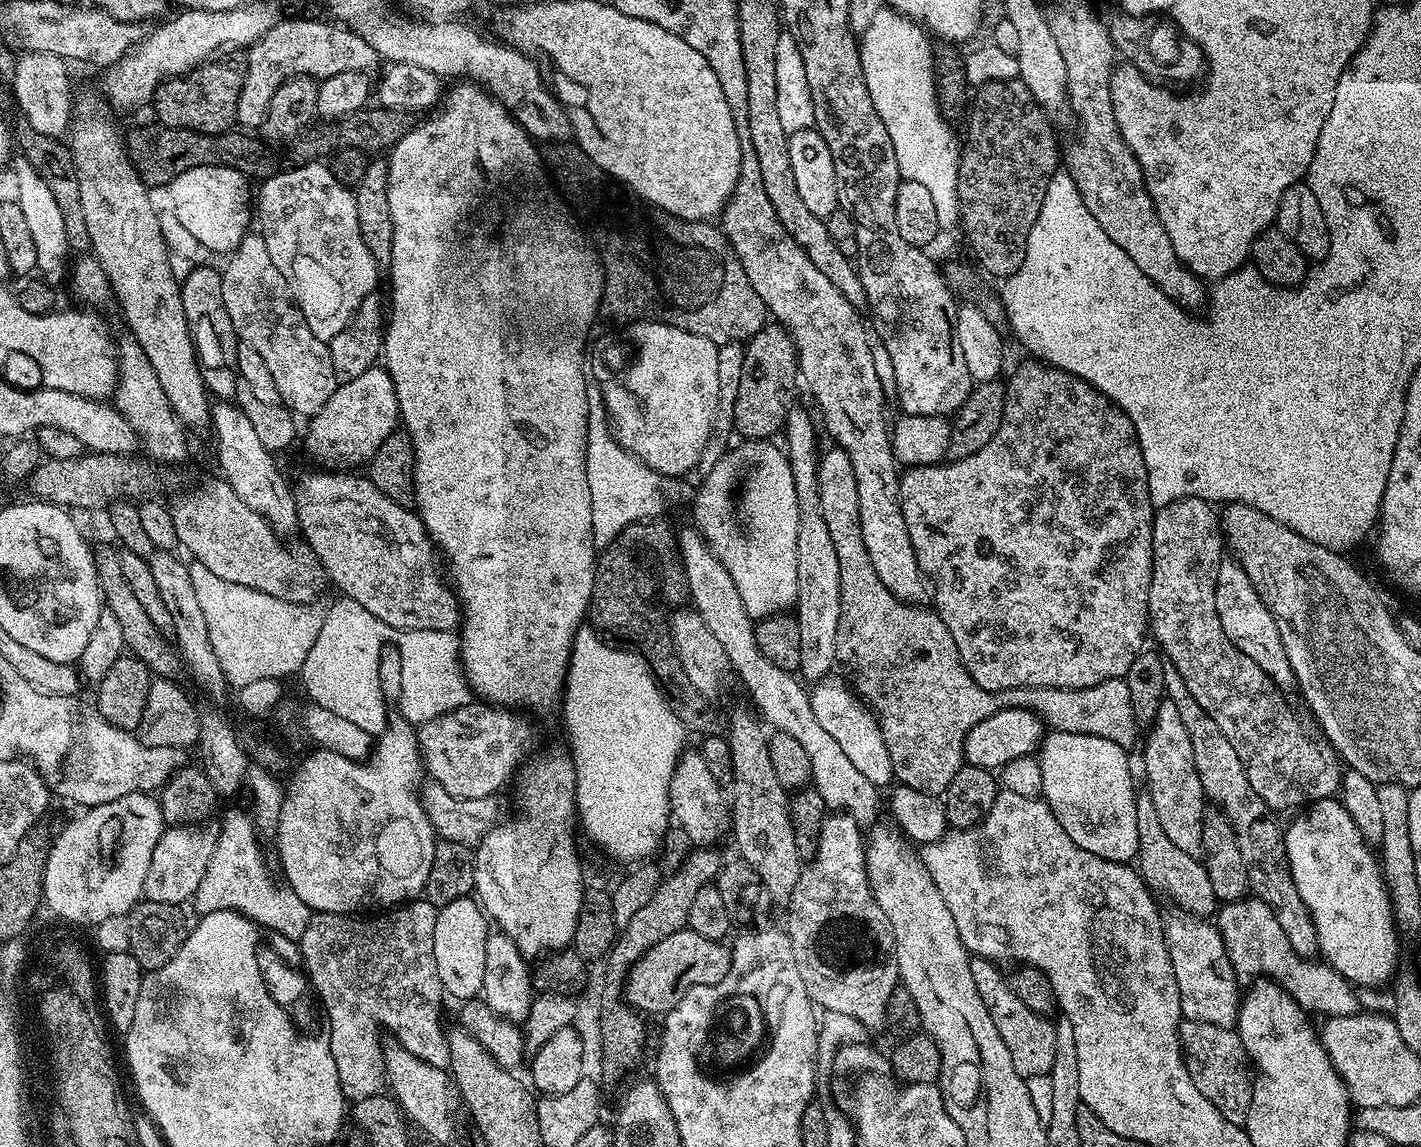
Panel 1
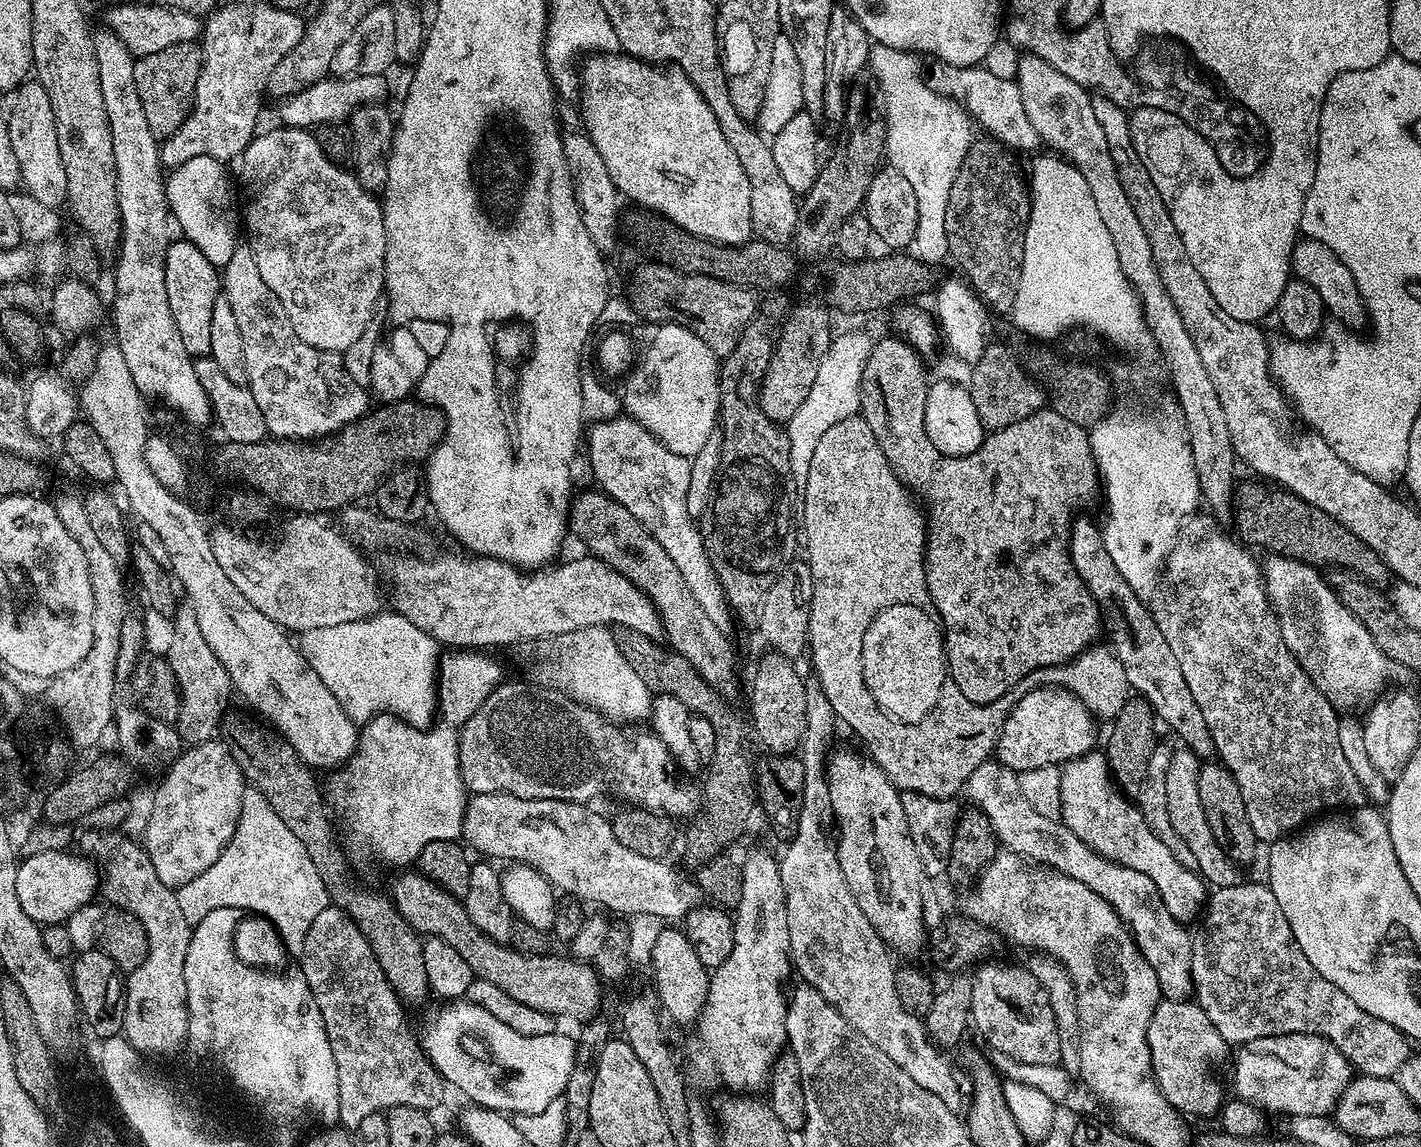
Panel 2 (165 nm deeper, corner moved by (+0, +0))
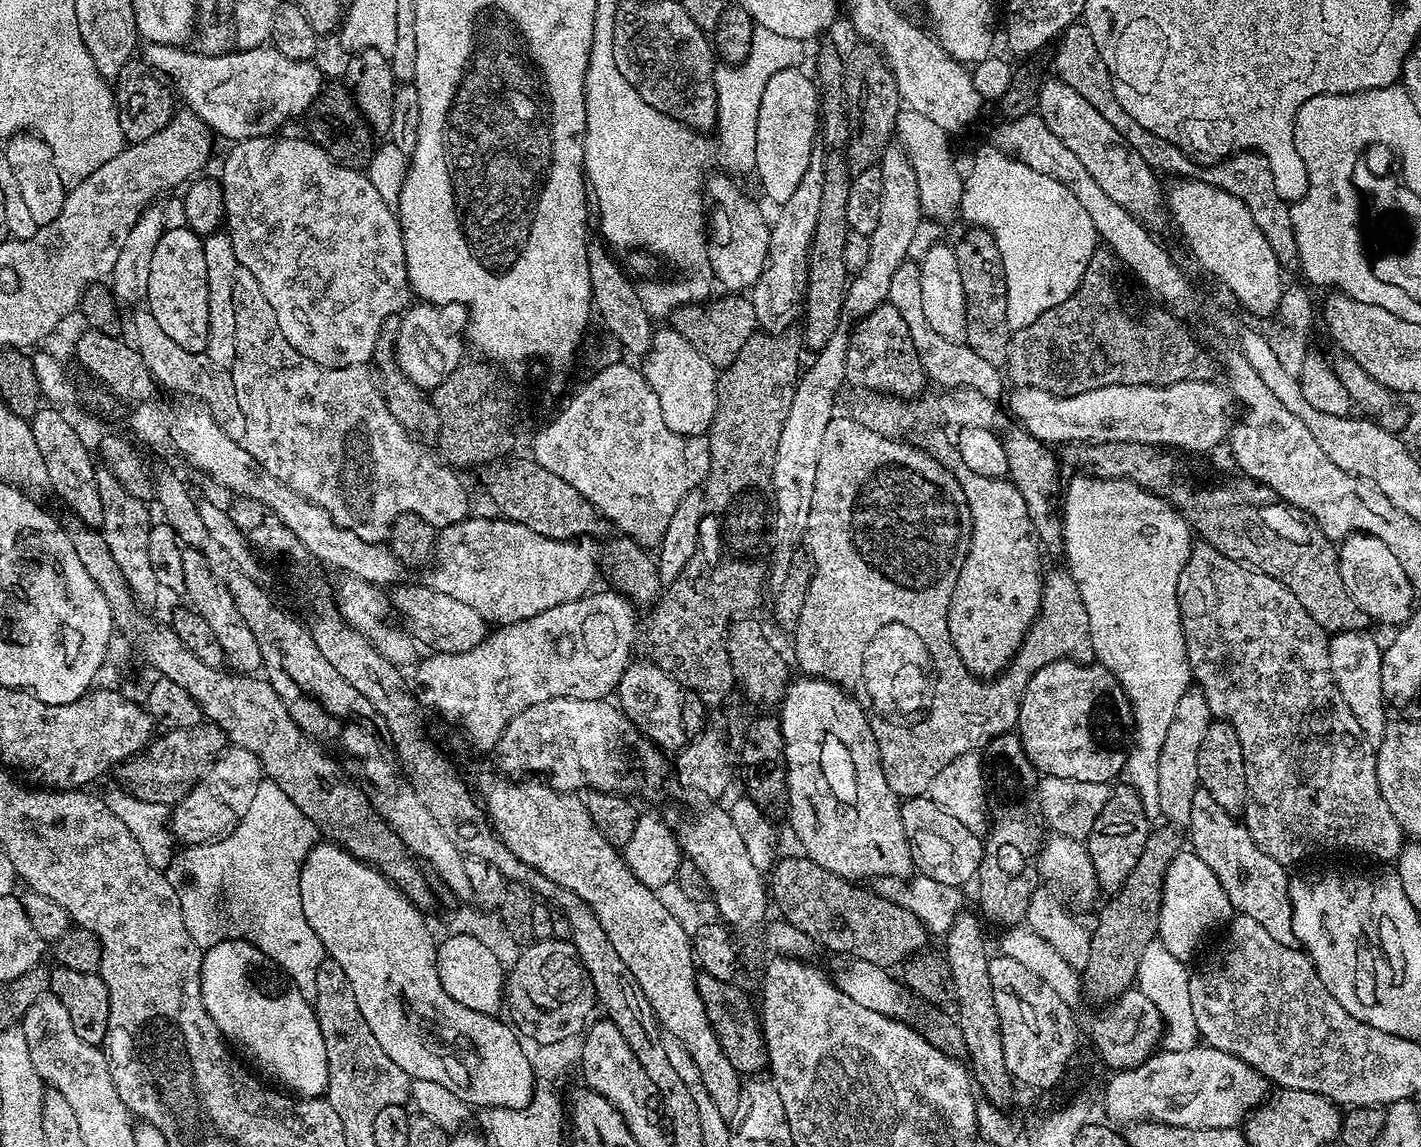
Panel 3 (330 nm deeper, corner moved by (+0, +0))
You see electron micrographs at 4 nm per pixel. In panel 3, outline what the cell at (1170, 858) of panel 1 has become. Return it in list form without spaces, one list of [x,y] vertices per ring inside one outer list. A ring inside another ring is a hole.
[[[1190,686],[1174,710],[1174,719],[1166,733],[1166,742],[1162,742],[1162,754],[1158,754],[1158,806],[1160,816],[1169,825],[1177,829],[1187,829],[1190,822],[1190,814],[1194,806],[1194,794],[1200,788],[1198,778],[1198,745],[1202,743],[1202,737],[1212,725],[1213,714],[1210,710],[1210,702],[1206,694],[1199,686]]]

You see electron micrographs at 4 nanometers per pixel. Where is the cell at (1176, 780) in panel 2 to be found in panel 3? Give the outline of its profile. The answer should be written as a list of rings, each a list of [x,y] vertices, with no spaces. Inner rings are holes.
[[[1197,790],[1194,794],[1194,806],[1190,814],[1190,822],[1186,836],[1192,839],[1191,851],[1195,852],[1210,870],[1214,870],[1214,878],[1222,882],[1222,890],[1226,890],[1226,898],[1230,898],[1233,909],[1241,916],[1254,918],[1282,946],[1293,946],[1297,943],[1292,925],[1292,903],[1288,893],[1290,879],[1285,865],[1279,864],[1270,854],[1266,854],[1254,842],[1248,828],[1233,813],[1222,810],[1210,794]]]

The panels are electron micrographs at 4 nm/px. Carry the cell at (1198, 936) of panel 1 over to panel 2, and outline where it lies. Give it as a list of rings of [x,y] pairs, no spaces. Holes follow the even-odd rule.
[[[995,758],[988,759],[972,774],[966,785],[971,807],[977,808],[996,831],[997,841],[1007,851],[1023,856],[1045,868],[1053,868],[1064,876],[1074,878],[1094,890],[1111,904],[1120,919],[1128,925],[1138,950],[1154,966],[1158,974],[1160,994],[1165,1000],[1187,1000],[1193,995],[1192,990],[1192,942],[1193,933],[1166,910],[1160,897],[1158,886],[1141,874],[1139,870],[1130,870],[1086,846],[1078,834],[1074,834],[1060,820],[1045,818],[1038,814],[1026,798],[1022,798],[1022,786],[1018,786],[1018,773],[1010,770]]]

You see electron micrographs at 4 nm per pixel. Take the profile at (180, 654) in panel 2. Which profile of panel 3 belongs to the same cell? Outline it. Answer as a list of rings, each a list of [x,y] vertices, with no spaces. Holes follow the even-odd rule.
[[[182,547],[182,571],[186,578],[183,595],[188,596],[187,603],[196,609],[196,613],[206,618],[212,636],[218,646],[222,646],[225,665],[236,674],[259,673],[262,668],[262,654],[258,650],[258,642],[254,642],[254,633],[242,620],[242,614],[238,614],[238,606],[232,601],[230,590],[226,590],[214,570],[210,570],[203,554],[194,548]]]

